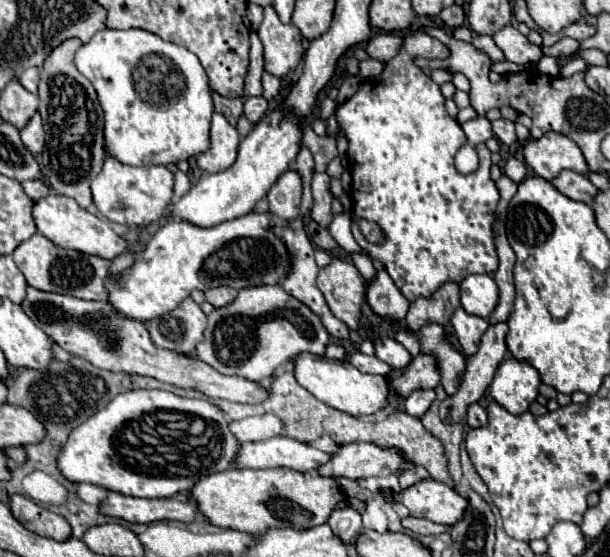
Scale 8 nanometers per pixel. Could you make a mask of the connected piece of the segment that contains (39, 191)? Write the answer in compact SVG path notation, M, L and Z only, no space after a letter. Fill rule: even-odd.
M25 181L21 183L25 193L35 201L35 199L43 199L49 195L49 187L43 183L43 181Z

